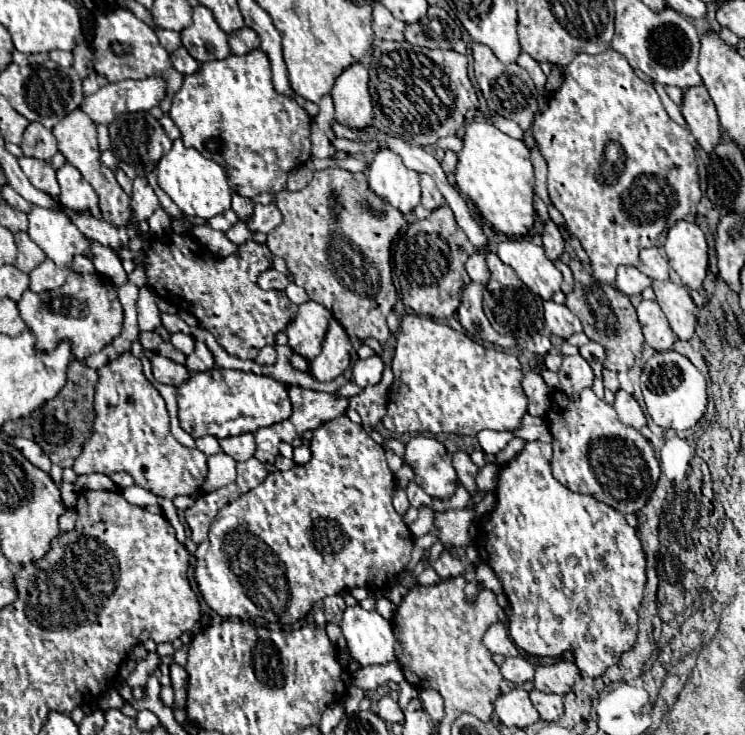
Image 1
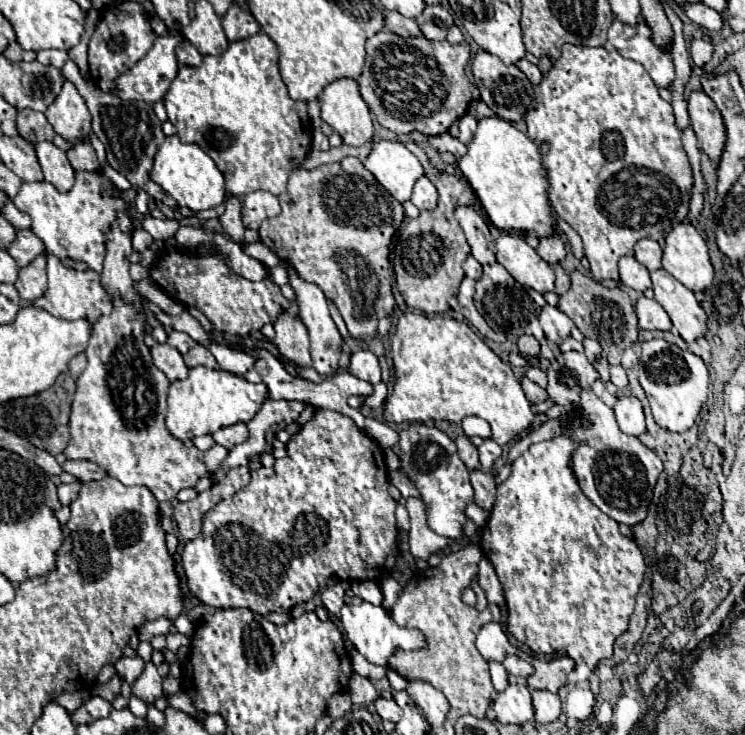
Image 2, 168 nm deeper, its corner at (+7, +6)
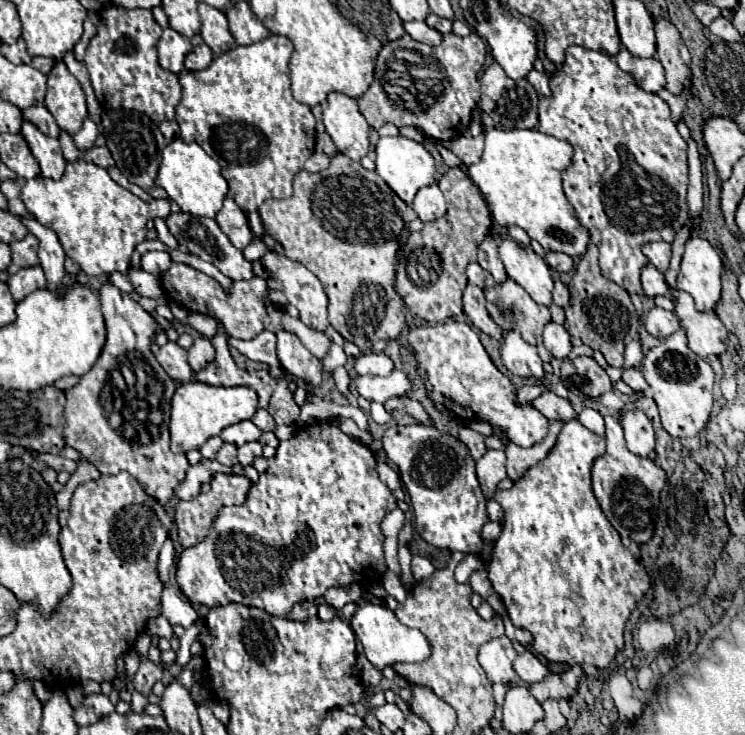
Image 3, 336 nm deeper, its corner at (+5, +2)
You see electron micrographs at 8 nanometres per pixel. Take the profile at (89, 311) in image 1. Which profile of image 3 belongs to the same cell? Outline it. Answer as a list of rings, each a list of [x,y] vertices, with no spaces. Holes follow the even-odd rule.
[[[20,216],[20,220],[28,228],[28,232],[40,240],[38,258],[40,258],[40,266],[42,266],[48,282],[48,290],[62,294],[66,288],[64,286],[66,270],[64,270],[64,248],[60,244],[58,236],[50,228],[44,228],[40,222],[36,222],[34,218]]]

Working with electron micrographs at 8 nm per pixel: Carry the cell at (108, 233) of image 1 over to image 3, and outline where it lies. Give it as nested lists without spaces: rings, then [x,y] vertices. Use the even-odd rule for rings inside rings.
[[[110,280],[102,284],[98,290],[102,314],[106,322],[106,344],[92,366],[88,374],[80,378],[80,382],[66,392],[66,428],[64,428],[64,440],[66,446],[80,452],[80,458],[94,464],[100,474],[112,476],[116,472],[128,472],[134,476],[144,492],[152,498],[156,498],[162,506],[168,504],[168,500],[174,496],[176,484],[180,484],[186,476],[186,470],[190,468],[190,462],[186,456],[178,456],[170,450],[170,400],[176,390],[176,382],[162,370],[158,360],[154,358],[150,346],[152,336],[156,332],[156,320],[152,314],[148,314],[128,292],[122,292]]]

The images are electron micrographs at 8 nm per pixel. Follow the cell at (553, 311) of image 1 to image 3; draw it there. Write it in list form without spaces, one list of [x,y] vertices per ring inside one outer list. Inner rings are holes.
[[[548,322],[544,328],[544,346],[552,352],[554,358],[562,360],[568,356],[572,344],[570,344],[570,334],[562,324]]]

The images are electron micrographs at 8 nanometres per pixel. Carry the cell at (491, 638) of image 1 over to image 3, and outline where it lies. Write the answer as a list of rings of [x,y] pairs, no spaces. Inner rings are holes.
[[[508,636],[494,638],[480,646],[478,662],[484,668],[490,682],[512,682],[516,672],[512,670],[512,662],[516,658],[516,650]]]

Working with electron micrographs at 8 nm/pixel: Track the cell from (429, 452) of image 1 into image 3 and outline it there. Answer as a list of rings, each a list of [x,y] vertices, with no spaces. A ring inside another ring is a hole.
[[[392,426],[382,438],[388,458],[400,468],[402,484],[410,496],[418,534],[436,548],[478,554],[482,550],[482,526],[488,522],[474,460],[468,448],[454,436],[432,426]]]

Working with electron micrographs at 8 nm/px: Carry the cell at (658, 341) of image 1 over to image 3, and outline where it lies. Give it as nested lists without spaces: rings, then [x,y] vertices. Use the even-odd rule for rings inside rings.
[[[654,306],[644,316],[644,328],[656,338],[668,338],[670,334],[674,334],[680,328],[680,324],[678,324],[678,318],[674,312],[668,312],[664,308]]]

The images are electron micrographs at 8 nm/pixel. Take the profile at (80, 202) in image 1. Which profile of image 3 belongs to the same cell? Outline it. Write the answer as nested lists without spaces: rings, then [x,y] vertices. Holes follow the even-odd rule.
[[[30,122],[22,124],[22,136],[26,138],[34,158],[38,160],[38,164],[42,168],[42,176],[60,180],[60,176],[64,174],[64,168],[66,168],[66,160],[62,156],[62,148],[60,148],[58,140],[42,134]]]

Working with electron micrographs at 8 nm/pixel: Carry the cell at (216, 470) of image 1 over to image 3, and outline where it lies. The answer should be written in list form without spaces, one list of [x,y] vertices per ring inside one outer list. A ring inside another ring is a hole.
[[[222,444],[222,448],[220,448],[218,454],[216,454],[216,460],[218,460],[220,464],[226,464],[226,466],[234,464],[234,462],[236,462],[236,446],[232,446],[232,444]]]

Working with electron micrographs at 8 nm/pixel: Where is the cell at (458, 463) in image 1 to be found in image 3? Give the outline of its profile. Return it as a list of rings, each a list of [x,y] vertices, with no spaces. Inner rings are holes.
[[[460,428],[460,436],[458,436],[466,446],[468,450],[486,450],[482,444],[484,444],[484,436],[480,436],[478,432],[474,432],[472,428]]]

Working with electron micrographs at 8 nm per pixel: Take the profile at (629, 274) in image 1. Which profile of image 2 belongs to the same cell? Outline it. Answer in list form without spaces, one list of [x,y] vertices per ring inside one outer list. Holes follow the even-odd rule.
[[[626,256],[620,260],[620,280],[624,286],[630,286],[638,292],[644,292],[652,286],[648,270],[634,256]]]

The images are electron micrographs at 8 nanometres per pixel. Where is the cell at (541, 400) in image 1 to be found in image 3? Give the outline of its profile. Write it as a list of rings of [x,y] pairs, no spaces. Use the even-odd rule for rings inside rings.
[[[544,392],[536,400],[532,400],[532,406],[540,410],[548,420],[574,420],[576,412],[570,406],[568,400],[556,396],[554,392]]]

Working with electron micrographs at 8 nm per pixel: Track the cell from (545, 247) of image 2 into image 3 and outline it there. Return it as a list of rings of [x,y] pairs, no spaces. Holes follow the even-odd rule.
[[[552,250],[546,252],[546,262],[548,262],[550,268],[554,268],[554,270],[558,270],[558,272],[570,272],[572,266],[574,266],[574,262],[572,262],[572,258],[570,258],[568,254],[552,252]]]

